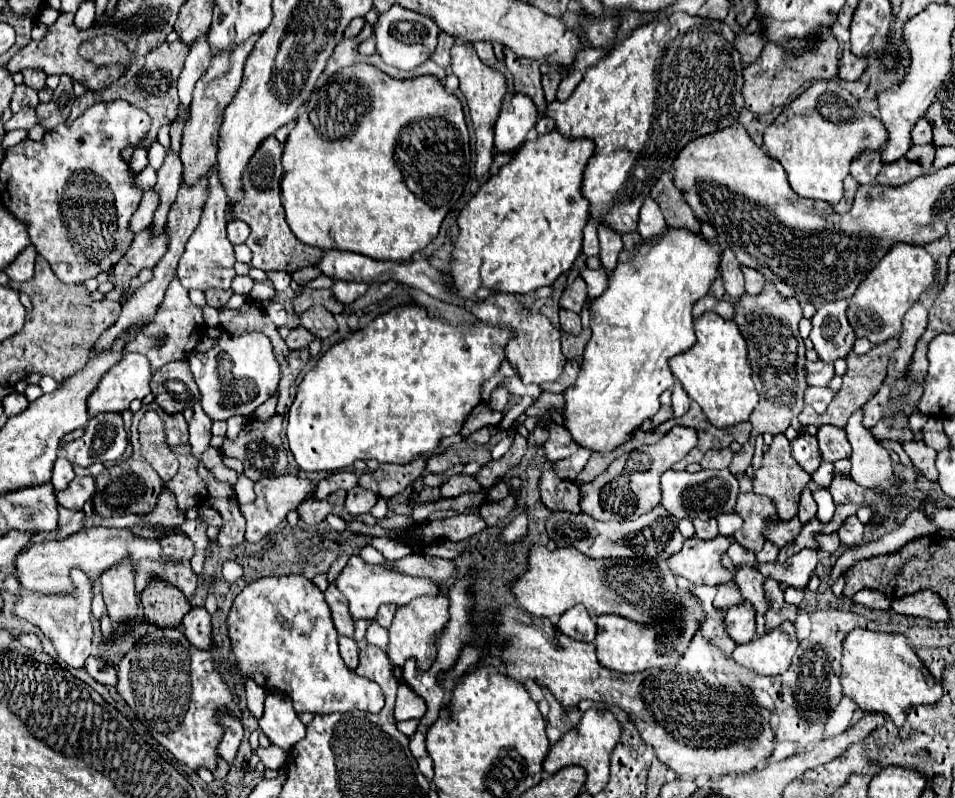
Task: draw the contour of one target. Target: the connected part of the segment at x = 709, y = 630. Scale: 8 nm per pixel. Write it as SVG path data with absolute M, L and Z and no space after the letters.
M719 610L717 616L707 616L701 624L701 630L703 634L711 640L711 644L719 646L725 654L731 654L735 650L735 640L729 636L727 628L725 628L725 618L723 618L723 612Z

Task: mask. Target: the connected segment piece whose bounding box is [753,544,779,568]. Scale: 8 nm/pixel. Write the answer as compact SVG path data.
M765 544L763 550L755 554L757 562L753 564L753 568L757 568L759 564L765 564L765 562L775 562L777 560L777 554L779 554L779 548L775 548L775 544Z

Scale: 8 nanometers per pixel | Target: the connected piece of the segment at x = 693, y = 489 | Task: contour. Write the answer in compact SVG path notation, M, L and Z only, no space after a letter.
M667 470L661 476L661 506L677 520L681 518L687 518L687 520L707 518L709 520L719 514L733 512L737 494L739 494L739 482L729 470L699 470L695 474Z

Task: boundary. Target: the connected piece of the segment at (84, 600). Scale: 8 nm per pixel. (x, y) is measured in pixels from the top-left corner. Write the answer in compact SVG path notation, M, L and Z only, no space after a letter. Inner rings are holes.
M81 570L71 572L73 592L69 594L45 594L45 592L21 592L15 602L13 614L37 626L53 644L59 658L71 668L83 668L85 660L91 656L93 642L93 624L91 624L91 600L93 600L93 582Z

